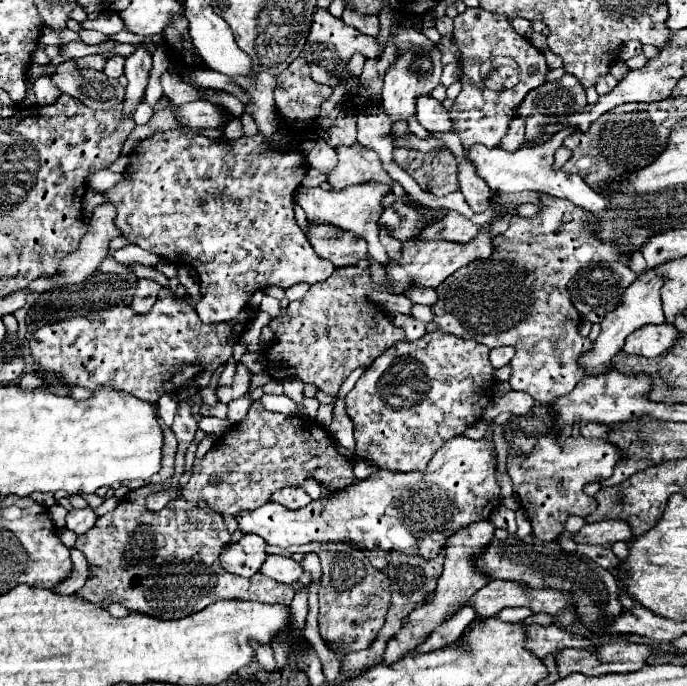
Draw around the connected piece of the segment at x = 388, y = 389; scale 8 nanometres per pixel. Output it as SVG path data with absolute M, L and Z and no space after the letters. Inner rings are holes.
M436 330L418 342L398 342L388 348L382 356L378 356L378 360L374 360L374 364L360 376L352 392L344 398L346 410L354 420L356 456L392 472L426 470L426 464L432 460L436 450L478 422L484 408L492 402L494 368L488 354L490 348L476 340L464 340Z

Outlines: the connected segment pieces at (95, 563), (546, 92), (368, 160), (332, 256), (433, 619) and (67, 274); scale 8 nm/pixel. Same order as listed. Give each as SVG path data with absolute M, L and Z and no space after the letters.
M144 488L130 492L124 500L120 500L120 504L112 512L100 516L92 530L78 536L74 548L78 548L90 564L90 576L86 584L76 592L78 598L100 604L102 608L108 608L110 602L120 602L132 612L142 612L158 620L184 618L188 614L204 610L216 600L256 600L264 604L290 606L294 598L292 586L278 584L266 578L262 572L254 574L252 578L242 578L242 576L224 572L224 568L218 562L218 556L220 556L220 550L224 550L226 540L230 540L232 536L228 534L222 522L222 514L204 512L202 508L198 508L196 502L188 502L182 498L172 500L160 512L148 512L144 508L144 498L146 498Z
M570 74L560 80L546 82L532 90L516 110L516 116L526 120L526 146L536 146L538 132L550 120L564 120L566 116L586 106L584 86Z
M362 144L336 146L334 150L338 154L338 164L328 174L328 184L334 190L342 190L348 184L358 184L358 182L382 182L382 184L392 186L390 194L384 198L384 206L390 206L396 198L406 196L404 188L386 174L374 150L364 148Z
M308 222L308 232L306 238L310 240L312 248L316 250L316 254L324 260L330 260L336 268L342 266L352 266L358 264L360 260L370 260L368 254L368 246L362 238L354 238L354 236L334 236L334 232L324 232L322 236L318 234L318 224Z
M482 520L482 522L474 522L468 528L456 532L448 544L446 544L446 558L444 558L444 572L438 580L438 588L434 592L434 598L418 608L414 608L408 618L404 620L402 628L398 630L398 634L394 634L388 644L386 644L386 652L382 656L382 660L386 660L386 664L390 660L398 660L398 656L402 656L402 652L410 652L414 650L418 644L422 644L426 640L426 636L440 626L448 616L452 616L456 610L462 608L462 604L484 584L488 584L490 580L486 580L486 576L482 576L482 572L478 572L478 568L474 568L474 560L484 552L486 544L490 544L490 540L494 538L494 530L496 526L490 520Z
M104 202L92 212L88 232L80 240L76 252L66 256L56 270L56 286L70 288L82 284L92 272L98 270L100 262L108 256L108 242L122 232L114 226L114 206Z

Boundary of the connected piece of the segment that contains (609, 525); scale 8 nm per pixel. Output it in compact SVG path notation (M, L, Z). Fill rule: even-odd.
M602 520L594 524L584 524L584 528L574 536L578 544L614 544L628 542L632 538L632 528L622 520Z

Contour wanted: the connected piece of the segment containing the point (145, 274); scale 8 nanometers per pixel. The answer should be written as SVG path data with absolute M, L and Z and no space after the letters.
M129 262L125 265L133 270L134 274L138 279L150 278L156 280L163 287L169 286L169 279L152 267L144 266L137 262Z

